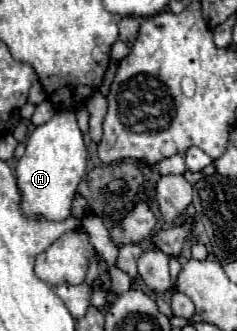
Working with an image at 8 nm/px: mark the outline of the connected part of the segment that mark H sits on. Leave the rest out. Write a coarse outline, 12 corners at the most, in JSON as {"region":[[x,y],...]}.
{"region":[[76,112],[36,126],[18,160],[22,210],[62,222],[86,174]]}

